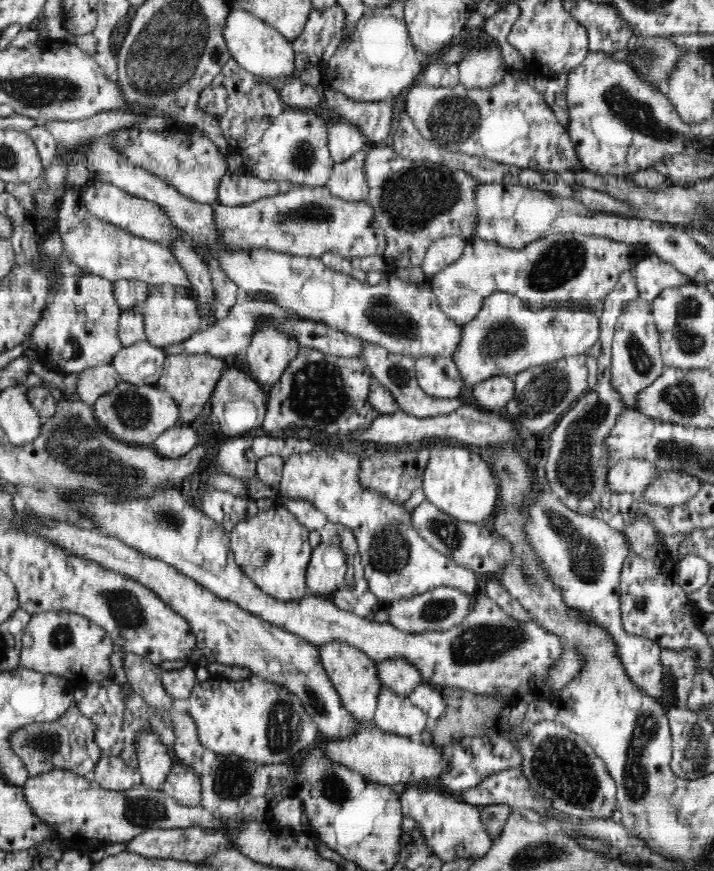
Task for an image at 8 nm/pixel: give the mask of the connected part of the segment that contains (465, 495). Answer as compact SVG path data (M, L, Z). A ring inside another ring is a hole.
M441 445L431 450L423 474L423 488L426 500L436 509L462 522L488 521L499 501L499 488L489 462L466 446Z

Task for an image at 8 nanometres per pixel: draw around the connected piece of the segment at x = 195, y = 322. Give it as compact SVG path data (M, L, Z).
M162 283L162 286L156 286L150 292L140 310L143 313L147 341L161 349L180 344L203 328L199 304L190 297L186 287Z

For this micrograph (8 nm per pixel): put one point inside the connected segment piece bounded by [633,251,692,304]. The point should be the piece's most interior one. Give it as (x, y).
(653, 275)

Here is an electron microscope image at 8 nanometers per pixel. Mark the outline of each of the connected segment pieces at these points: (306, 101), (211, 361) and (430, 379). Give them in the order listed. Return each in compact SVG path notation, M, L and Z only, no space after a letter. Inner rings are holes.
M294 77L286 81L281 90L278 91L280 100L293 109L310 111L312 107L318 106L324 101L325 87L308 85L302 78Z
M183 353L166 356L158 385L176 402L180 411L180 423L191 423L200 419L200 414L206 403L211 400L227 363L227 359L211 355Z
M430 356L416 359L416 378L421 390L430 397L456 399L464 384L452 358Z

